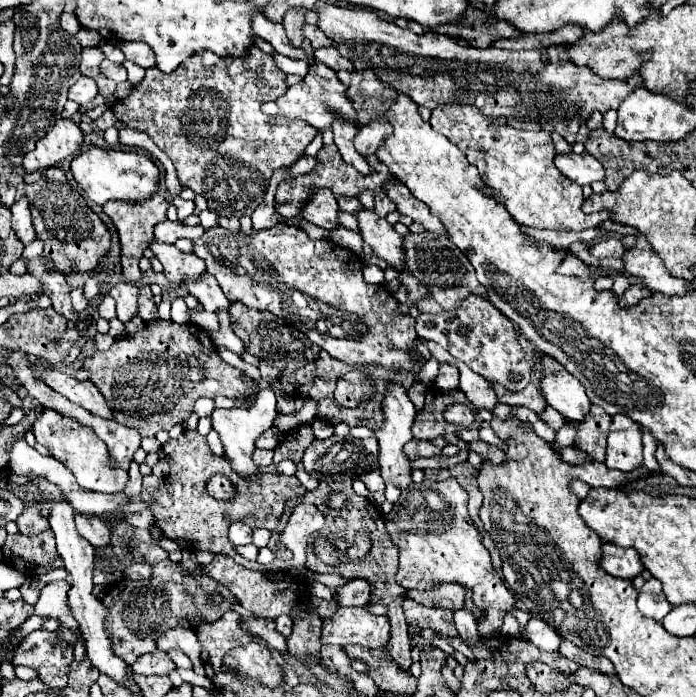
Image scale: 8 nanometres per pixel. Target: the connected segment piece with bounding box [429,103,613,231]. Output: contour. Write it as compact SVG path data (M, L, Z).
M441 103L433 109L431 127L443 133L451 143L455 143L471 165L481 173L487 187L495 189L497 197L505 201L509 215L519 223L533 229L557 229L557 231L583 231L599 227L603 221L611 221L613 213L583 213L581 187L569 181L553 163L555 147L549 131L527 131L513 129L507 125L505 117L487 117L481 109L461 103Z

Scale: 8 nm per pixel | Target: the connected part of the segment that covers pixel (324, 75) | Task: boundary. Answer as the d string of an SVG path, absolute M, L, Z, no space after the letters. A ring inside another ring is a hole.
M313 63L305 79L297 85L291 85L285 95L275 101L265 103L265 113L271 117L287 117L287 119L303 119L313 125L317 131L327 131L333 127L337 117L357 123L357 115L351 101L347 99L347 87L337 79L335 71L327 65Z

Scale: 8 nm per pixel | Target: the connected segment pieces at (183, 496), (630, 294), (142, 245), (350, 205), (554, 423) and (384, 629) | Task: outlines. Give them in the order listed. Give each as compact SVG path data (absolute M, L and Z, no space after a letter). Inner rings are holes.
M185 429L177 439L171 439L163 445L163 449L183 449L183 453L175 453L175 459L171 463L171 471L167 475L165 487L169 489L169 495L173 497L173 505L169 509L153 505L151 511L155 515L155 527L161 529L161 533L175 543L183 545L185 549L193 551L213 551L223 553L231 557L237 564L247 569L265 571L265 567L254 561L245 560L233 549L233 543L227 539L227 529L231 523L241 521L249 527L275 527L277 519L285 511L285 503L289 499L299 497L297 491L289 491L295 483L295 477L277 477L277 475L261 475L257 481L245 481L245 477L237 477L237 473L231 471L229 461L225 457L217 457L211 453L209 443L205 437L201 437L197 431ZM181 437L195 437L195 439L181 439ZM215 473L227 475L231 481L239 481L239 497L231 501L217 501L205 491L205 479L209 479Z
M631 285L621 297L619 297L619 303L623 305L623 307L629 307L629 305L635 305L635 303L639 303L641 299L647 299L647 297L651 297L651 293L645 289L645 287L641 287L641 285Z
M153 195L151 201L145 201L145 205L125 205L125 201L107 201L103 205L103 211L111 217L111 221L117 227L119 239L121 239L121 267L123 267L123 277L127 281L137 283L141 277L141 269L139 269L139 259L143 257L143 251L147 249L149 239L153 237L153 227L159 221L167 219L167 199Z
M341 196L337 198L337 202L340 206L339 208L342 211L349 212L353 215L356 215L357 211L359 211L359 209L363 207L357 198L354 199L350 197Z
M547 407L547 409L541 413L541 419L547 421L555 431L559 431L559 429L567 423L567 419L565 419L557 409L553 409L553 407Z
M365 605L341 607L333 617L323 619L321 641L331 645L383 647L389 639L389 619L373 615Z

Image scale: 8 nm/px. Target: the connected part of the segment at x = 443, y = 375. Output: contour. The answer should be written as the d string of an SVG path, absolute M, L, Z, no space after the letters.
M441 365L441 367L439 367L439 375L437 375L437 379L435 379L437 389L441 389L441 391L459 389L457 381L459 381L457 367L451 367L451 365Z

